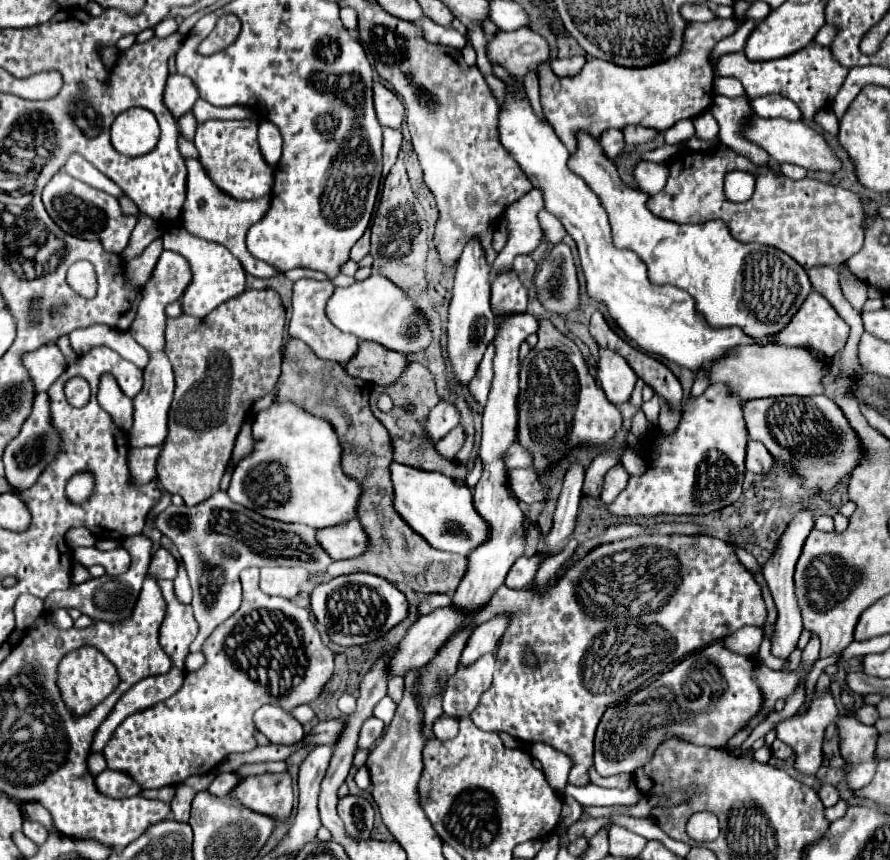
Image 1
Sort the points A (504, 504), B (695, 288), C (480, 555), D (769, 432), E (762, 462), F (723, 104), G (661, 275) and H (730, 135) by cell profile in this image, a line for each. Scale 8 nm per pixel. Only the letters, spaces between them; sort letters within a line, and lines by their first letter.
A C
B G
D
E
F H

